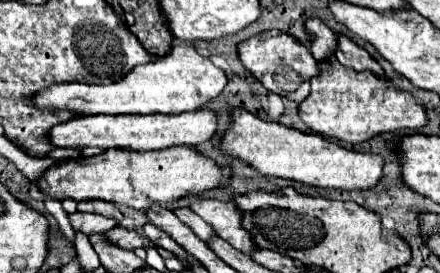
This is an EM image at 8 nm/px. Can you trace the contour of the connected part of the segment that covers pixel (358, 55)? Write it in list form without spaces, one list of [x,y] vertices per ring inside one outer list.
[[[339,36],[339,46],[337,46],[337,52],[335,52],[337,60],[345,66],[351,66],[355,68],[357,72],[361,70],[371,70],[371,72],[377,72],[381,70],[381,66],[363,50],[359,48],[355,42],[347,40],[345,36]]]

